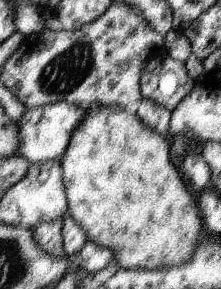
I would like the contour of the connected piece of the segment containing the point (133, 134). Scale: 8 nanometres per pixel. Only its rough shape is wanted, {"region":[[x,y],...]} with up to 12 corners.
{"region":[[93,106],[63,158],[68,215],[113,262],[179,267],[198,200],[169,144]]}

